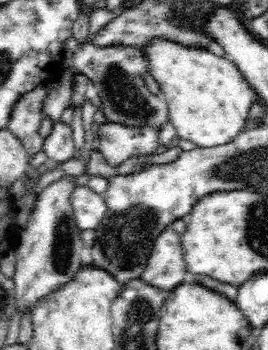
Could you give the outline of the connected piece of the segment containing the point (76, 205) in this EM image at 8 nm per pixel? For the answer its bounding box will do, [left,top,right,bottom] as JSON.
[69,185,107,231]

